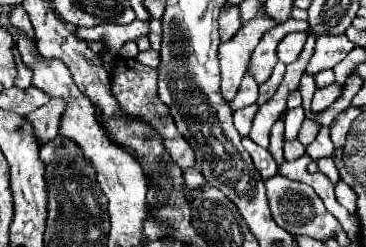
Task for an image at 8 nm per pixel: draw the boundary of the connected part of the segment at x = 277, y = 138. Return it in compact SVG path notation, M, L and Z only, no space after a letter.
M281 116L273 124L273 130L271 130L271 146L269 146L269 152L271 152L271 156L275 158L277 164L283 164L285 162L285 158L283 158L283 126L285 126L285 118Z

